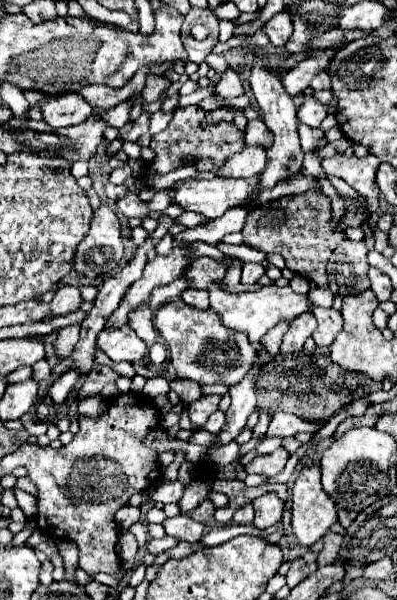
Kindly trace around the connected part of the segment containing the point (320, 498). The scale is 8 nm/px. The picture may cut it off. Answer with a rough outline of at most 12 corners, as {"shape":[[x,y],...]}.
{"shape":[[319,466],[301,470],[291,490],[293,532],[309,548],[337,520]]}

